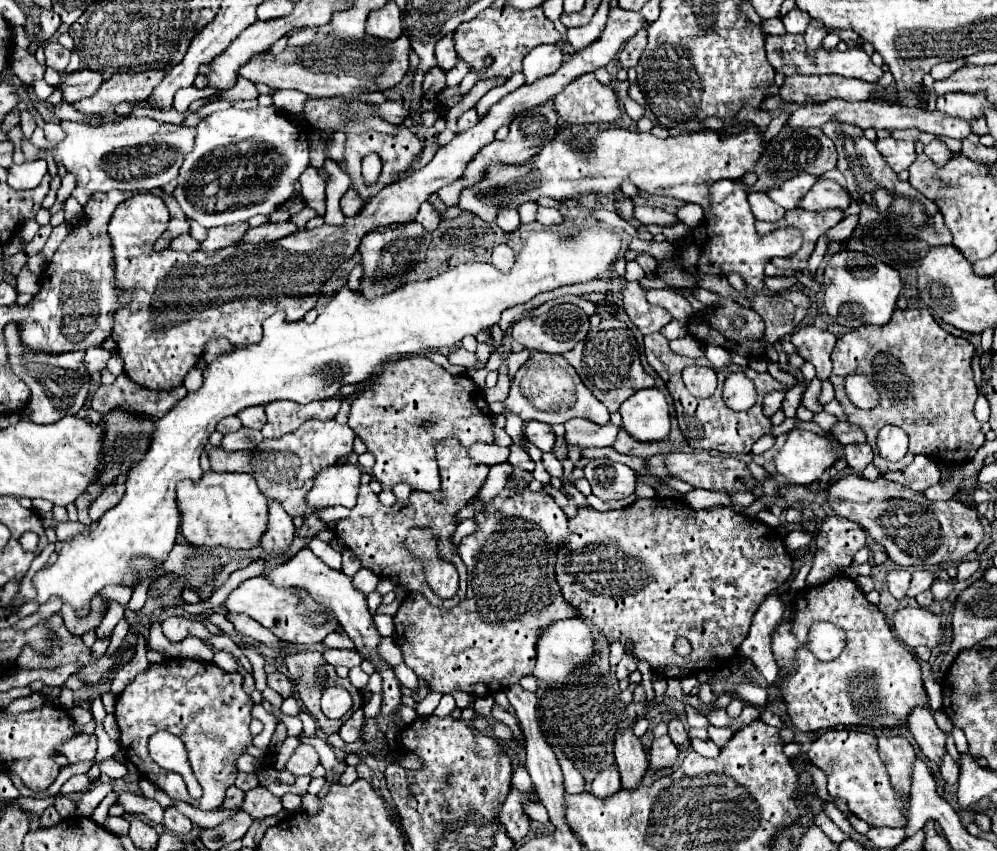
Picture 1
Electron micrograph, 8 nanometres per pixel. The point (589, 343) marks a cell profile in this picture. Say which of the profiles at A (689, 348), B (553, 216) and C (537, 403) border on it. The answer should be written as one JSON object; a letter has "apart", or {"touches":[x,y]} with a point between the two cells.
{"A":"apart","B":"apart","C":{"touches":[584,384]}}

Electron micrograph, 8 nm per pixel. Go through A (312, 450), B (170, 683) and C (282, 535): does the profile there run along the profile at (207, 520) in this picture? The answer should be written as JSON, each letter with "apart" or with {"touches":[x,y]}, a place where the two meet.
{"A":{"touches":[246,473]},"B":"apart","C":{"touches":[266,521]}}

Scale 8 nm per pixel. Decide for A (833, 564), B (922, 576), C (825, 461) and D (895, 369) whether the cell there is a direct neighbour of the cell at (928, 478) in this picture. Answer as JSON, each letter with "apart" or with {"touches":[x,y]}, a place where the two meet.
{"A":"apart","B":"apart","C":"apart","D":{"touches":[911,461]}}

